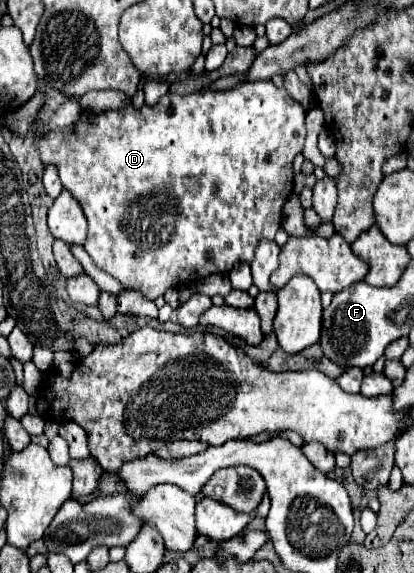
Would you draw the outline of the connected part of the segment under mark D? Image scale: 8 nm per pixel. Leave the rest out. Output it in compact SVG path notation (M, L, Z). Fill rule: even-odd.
M245 82L237 84L231 90L219 90L219 92L205 92L205 94L191 94L191 96L163 96L161 102L153 108L143 106L141 110L135 110L133 106L127 106L119 112L101 112L91 114L87 112L81 116L81 120L65 130L51 132L45 136L45 140L39 146L41 160L45 164L55 164L59 168L59 176L63 186L73 192L73 196L79 200L79 204L85 210L87 222L89 222L89 234L83 244L85 252L91 256L93 264L119 280L125 290L135 290L143 294L147 300L155 300L165 294L167 288L179 288L187 284L195 284L211 274L229 274L235 264L251 262L255 256L255 248L263 238L273 240L277 234L277 226L281 228L283 222L283 204L293 192L293 158L303 152L307 128L305 128L307 110L305 106L295 100L285 88L275 88L273 82Z

